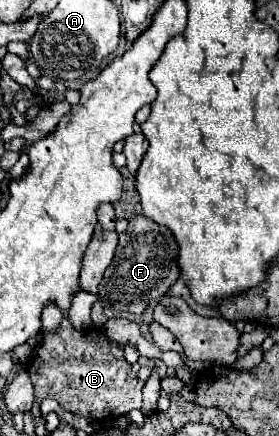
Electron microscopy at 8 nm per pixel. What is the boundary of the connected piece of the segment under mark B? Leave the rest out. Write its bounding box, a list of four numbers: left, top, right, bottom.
[28,317,144,419]

